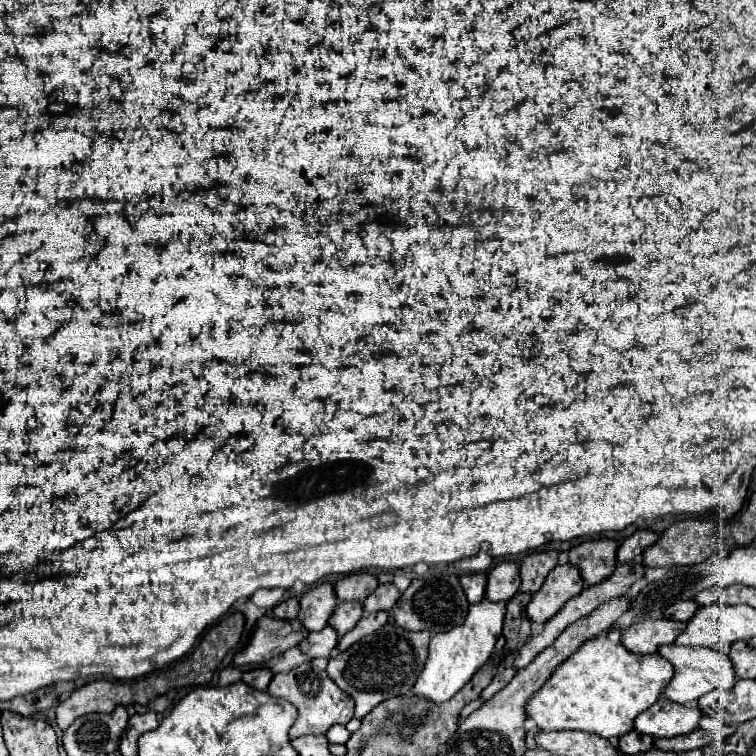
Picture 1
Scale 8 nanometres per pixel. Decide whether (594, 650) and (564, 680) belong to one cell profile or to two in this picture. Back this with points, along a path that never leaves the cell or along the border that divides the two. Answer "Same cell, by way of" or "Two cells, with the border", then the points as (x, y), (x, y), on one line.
Same cell, by way of (566, 682)

